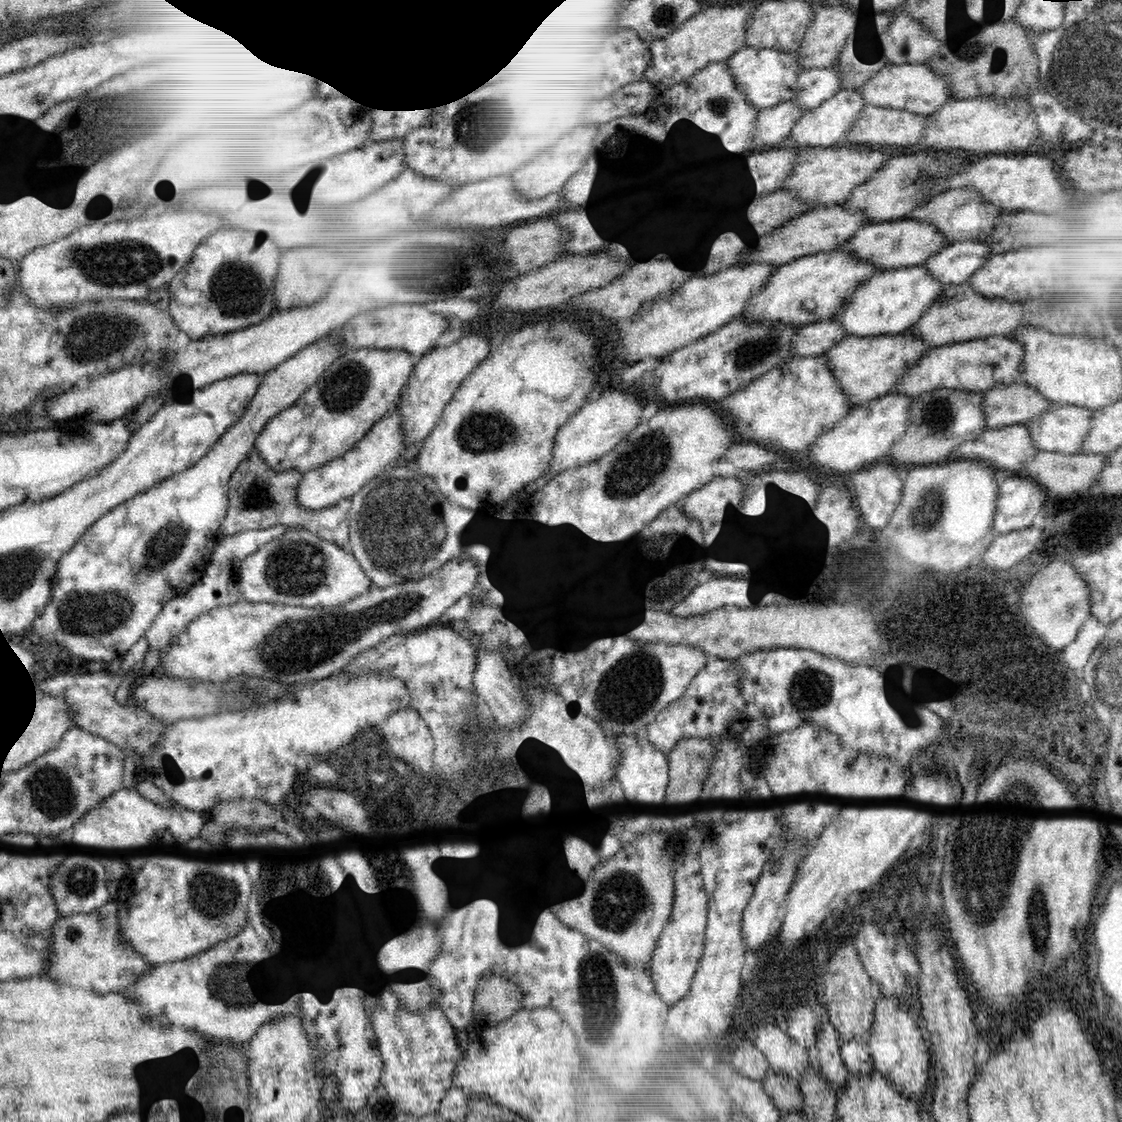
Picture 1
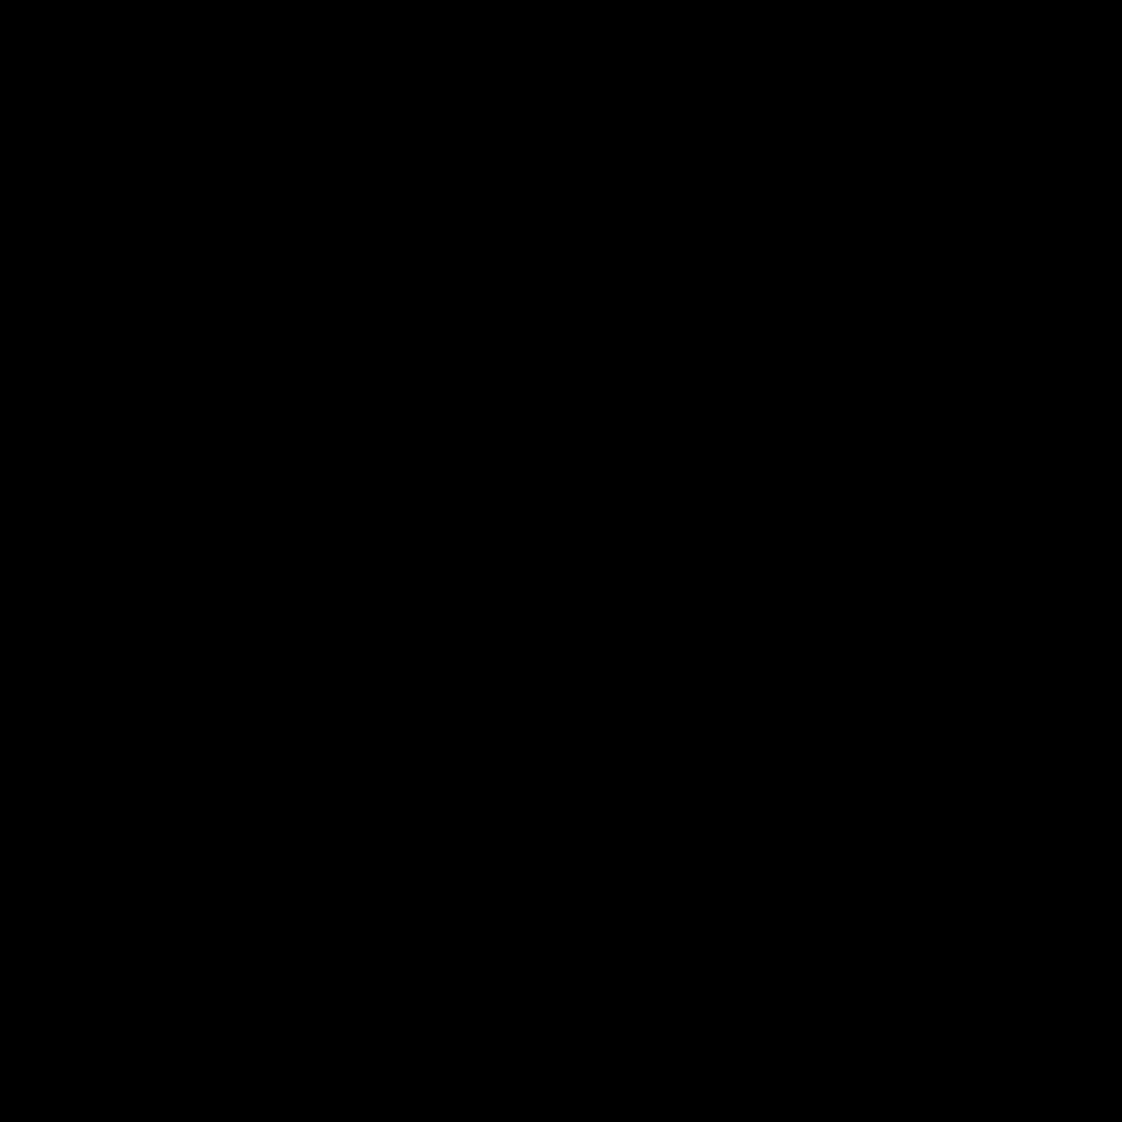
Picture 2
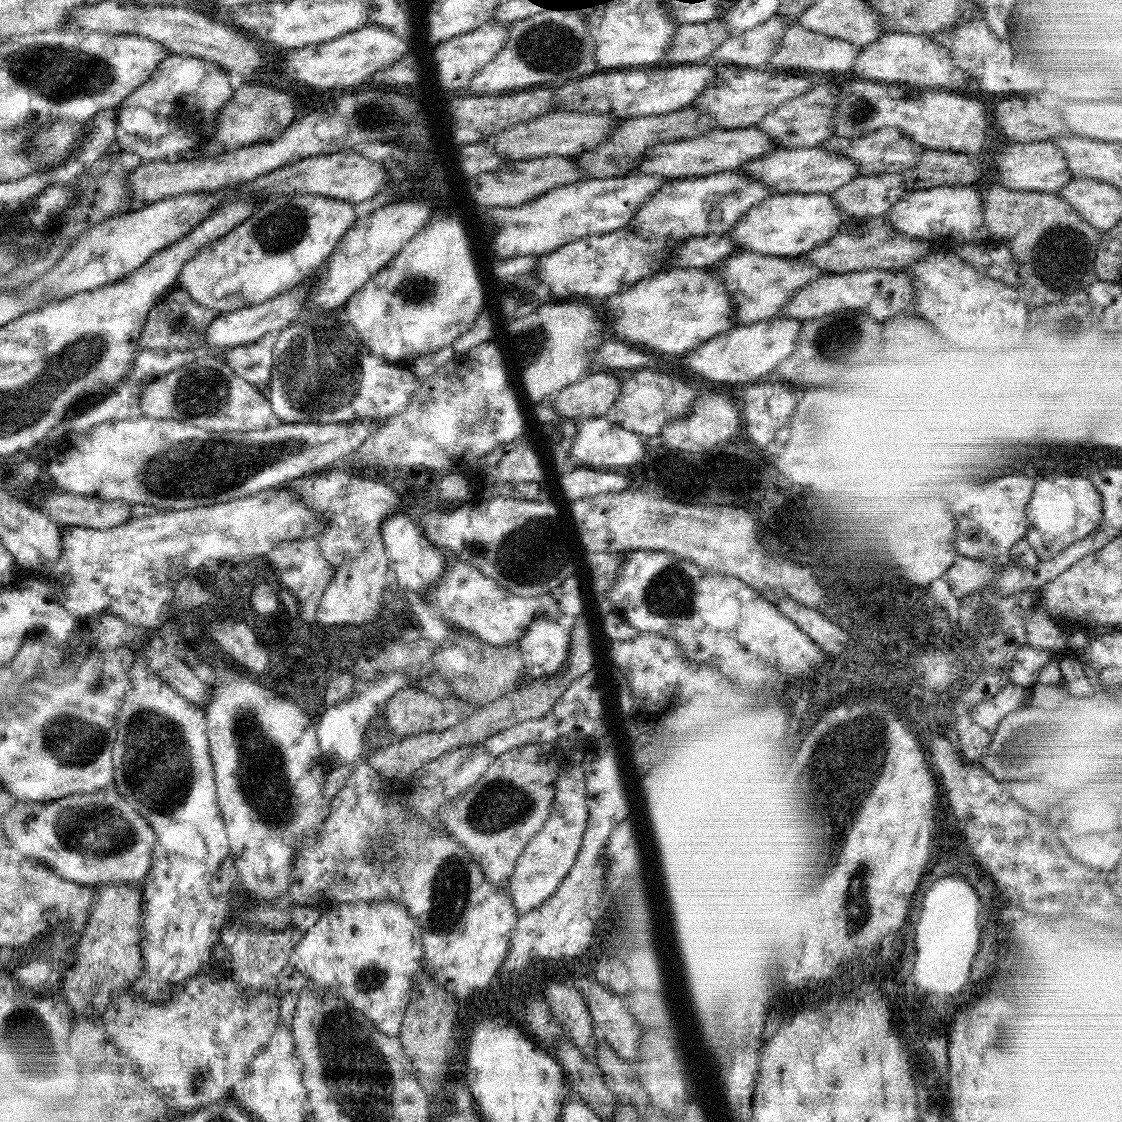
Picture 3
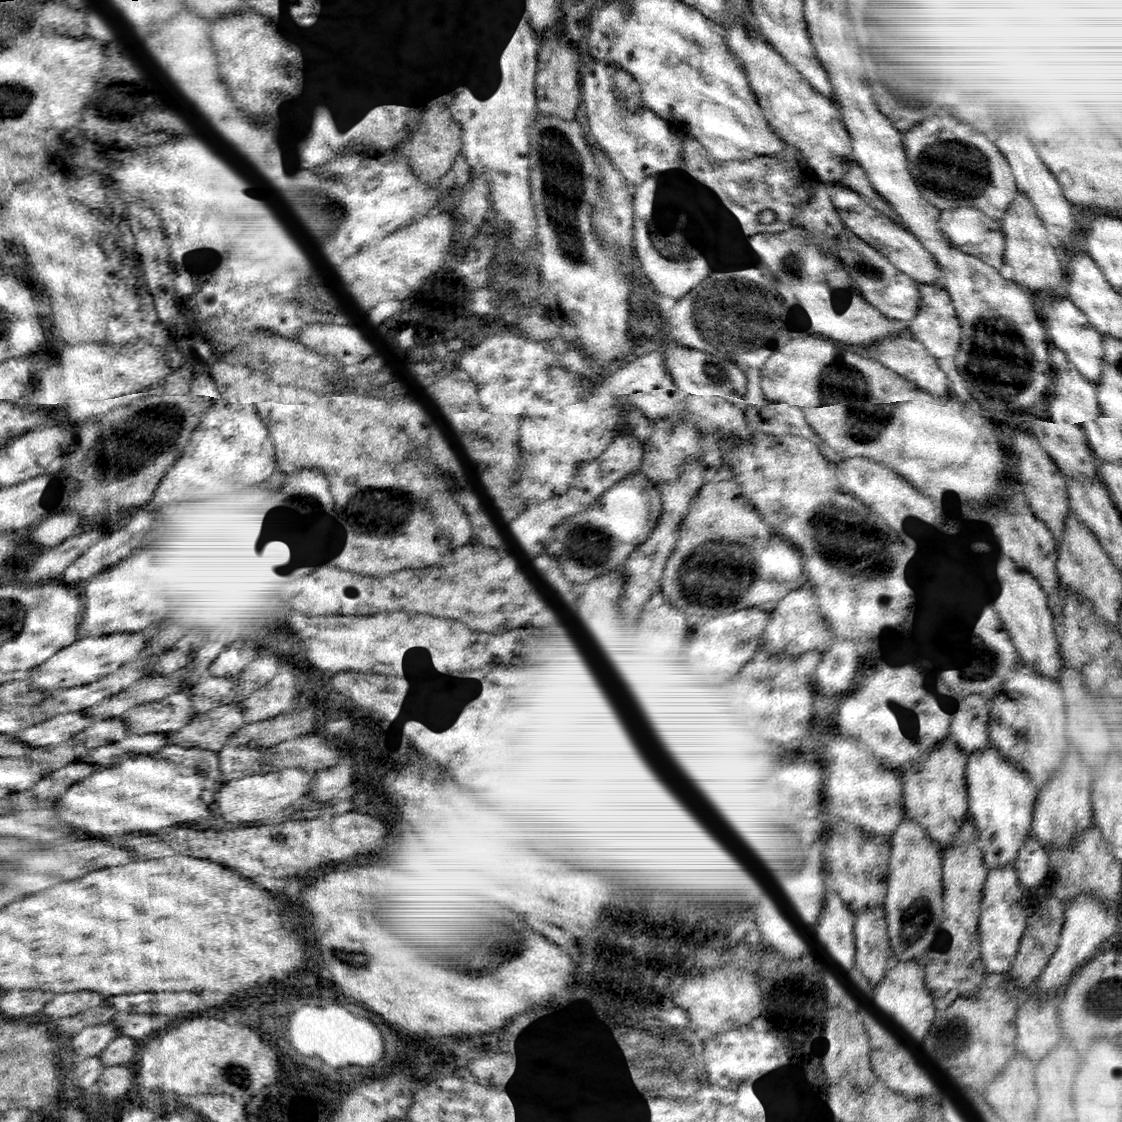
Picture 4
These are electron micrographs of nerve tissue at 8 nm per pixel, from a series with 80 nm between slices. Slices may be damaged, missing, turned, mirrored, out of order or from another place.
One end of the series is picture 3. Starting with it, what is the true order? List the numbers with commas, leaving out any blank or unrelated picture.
3, 1, 4

